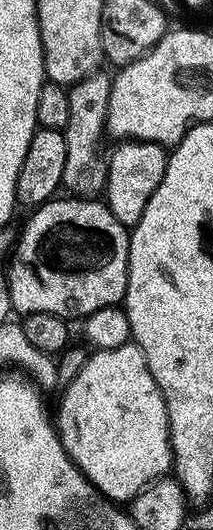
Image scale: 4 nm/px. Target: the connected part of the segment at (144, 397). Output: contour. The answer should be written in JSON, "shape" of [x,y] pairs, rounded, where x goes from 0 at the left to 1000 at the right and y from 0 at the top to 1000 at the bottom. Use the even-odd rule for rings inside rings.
{"shape":[[[634,645],[437,660],[404,689],[385,689],[385,704],[366,704],[357,721],[305,738],[319,740],[282,760],[282,798],[272,791],[282,832],[357,879],[413,898],[432,917],[493,942],[545,953],[596,951],[681,919],[812,887],[789,768],[770,762],[770,743],[704,704],[676,660]]]}

